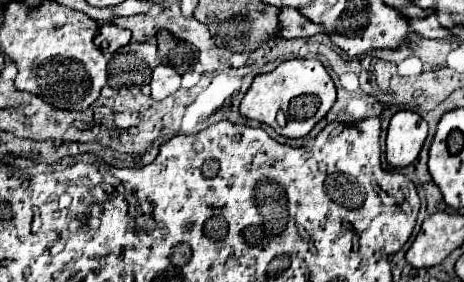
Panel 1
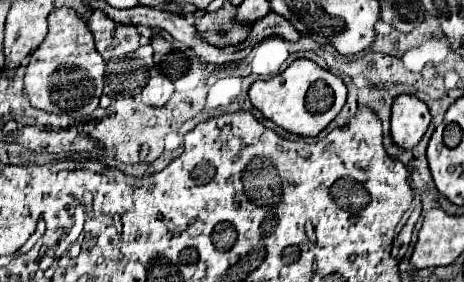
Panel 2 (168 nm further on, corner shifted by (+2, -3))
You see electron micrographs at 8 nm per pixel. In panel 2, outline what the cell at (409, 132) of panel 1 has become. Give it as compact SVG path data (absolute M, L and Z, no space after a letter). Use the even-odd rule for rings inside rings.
M399 95L393 103L391 113L393 143L403 151L413 149L425 135L429 121L431 121L429 109L421 99L411 95Z

